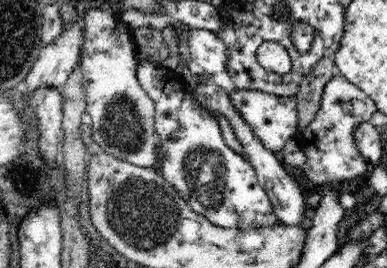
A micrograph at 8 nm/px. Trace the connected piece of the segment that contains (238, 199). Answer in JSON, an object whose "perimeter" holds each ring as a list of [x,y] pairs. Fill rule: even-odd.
{"perimeter":[[[140,59],[137,80],[155,106],[155,133],[158,139],[156,147],[161,148],[157,170],[186,200],[187,205],[217,227],[245,229],[278,223],[277,216],[273,214],[273,204],[265,188],[257,181],[253,166],[226,143],[221,124],[214,115],[210,115],[207,106],[199,104],[193,89],[183,80],[182,74],[170,74],[167,68],[158,63]]]}

